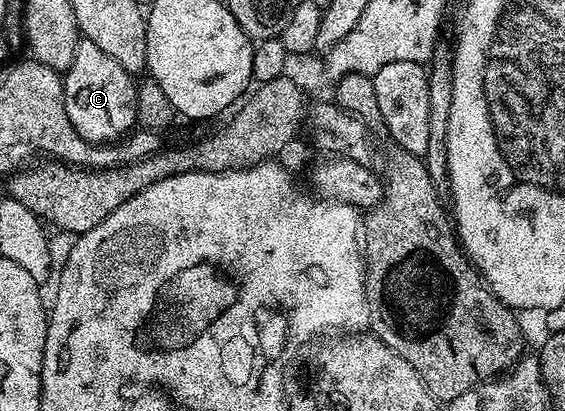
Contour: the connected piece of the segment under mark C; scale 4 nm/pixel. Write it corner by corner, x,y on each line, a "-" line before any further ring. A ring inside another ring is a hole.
82,39
74,51
74,63
63,74
66,115
82,135
94,145
115,143
132,132
136,120
136,85
133,74
126,72
97,44

